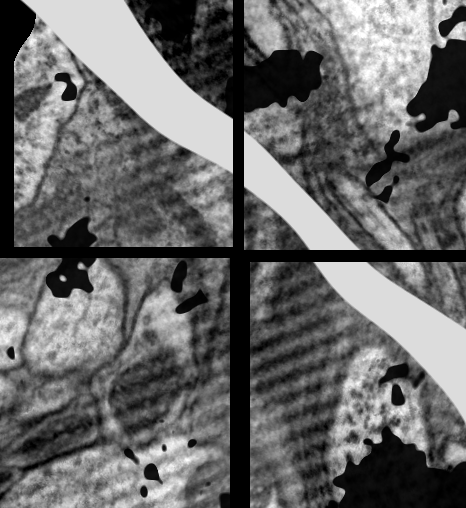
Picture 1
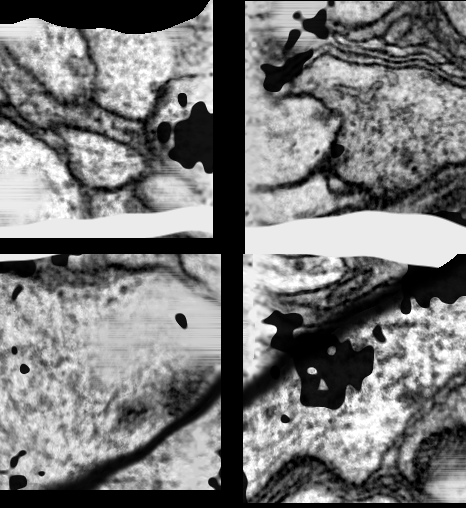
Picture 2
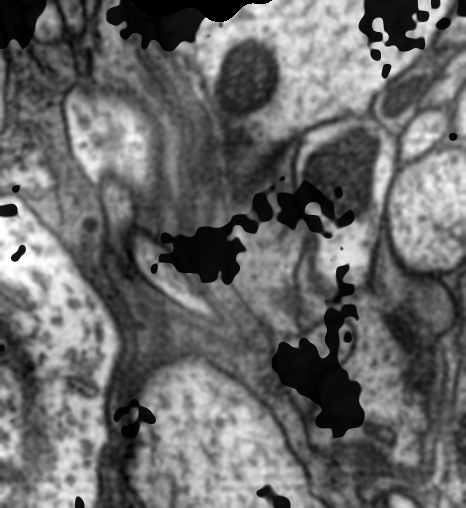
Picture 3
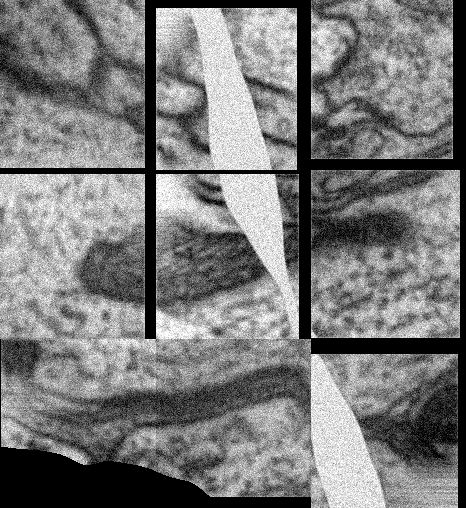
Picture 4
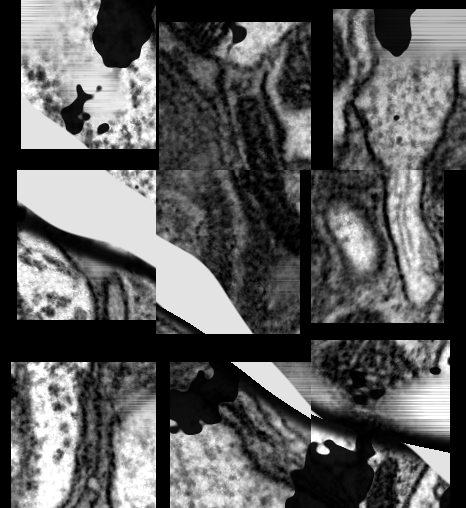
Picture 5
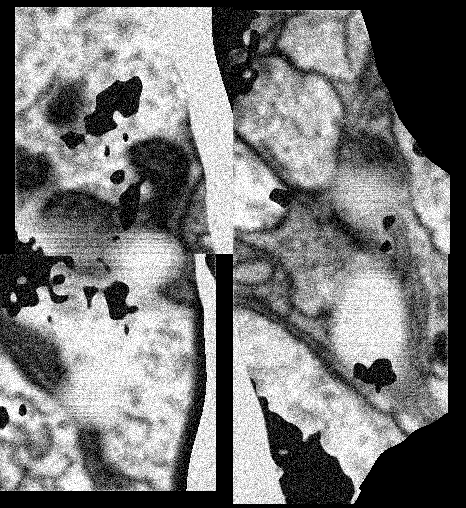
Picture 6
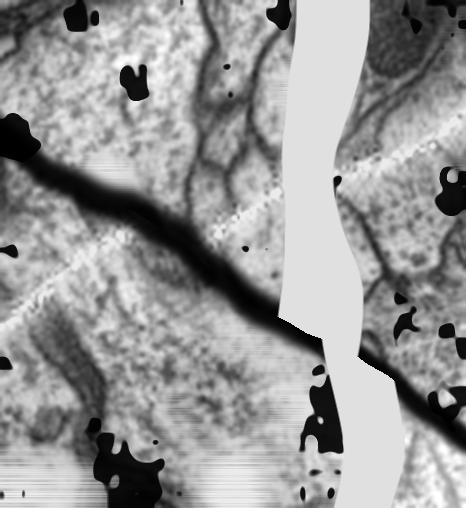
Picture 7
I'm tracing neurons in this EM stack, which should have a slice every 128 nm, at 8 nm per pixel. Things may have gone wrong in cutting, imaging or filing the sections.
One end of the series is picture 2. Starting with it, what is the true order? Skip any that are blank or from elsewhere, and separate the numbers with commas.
2, 4, 7, 6, 3, 1, 5

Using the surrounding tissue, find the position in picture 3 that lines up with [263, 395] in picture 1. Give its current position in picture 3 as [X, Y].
[257, 162]

